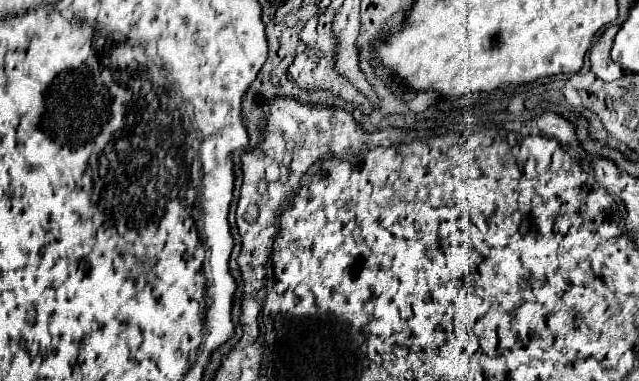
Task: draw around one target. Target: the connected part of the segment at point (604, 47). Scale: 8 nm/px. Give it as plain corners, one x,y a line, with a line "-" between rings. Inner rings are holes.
611,23
607,29
603,29
603,33
599,35
597,43
591,49
591,71
597,75
597,79
601,81
615,81
623,75
623,69
609,57
611,45
613,45
613,37
617,33
619,25

